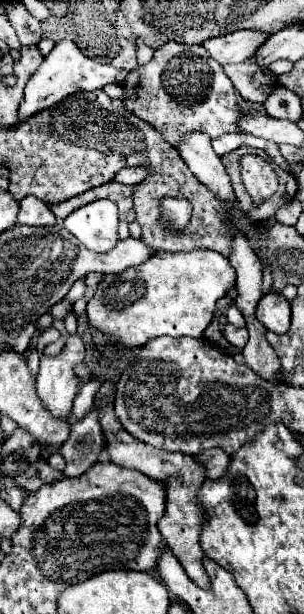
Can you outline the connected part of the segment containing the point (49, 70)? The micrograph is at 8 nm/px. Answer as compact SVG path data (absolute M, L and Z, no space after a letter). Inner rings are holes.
M63 39L59 43L55 43L53 51L45 57L45 61L41 63L41 67L31 75L31 79L27 81L25 87L25 99L21 103L19 109L19 119L25 121L31 115L59 103L63 97L75 93L75 91L97 91L103 89L107 84L121 84L128 71L118 69L109 64L98 63L89 59L87 55L83 55L79 51L79 47L71 41L71 39Z

